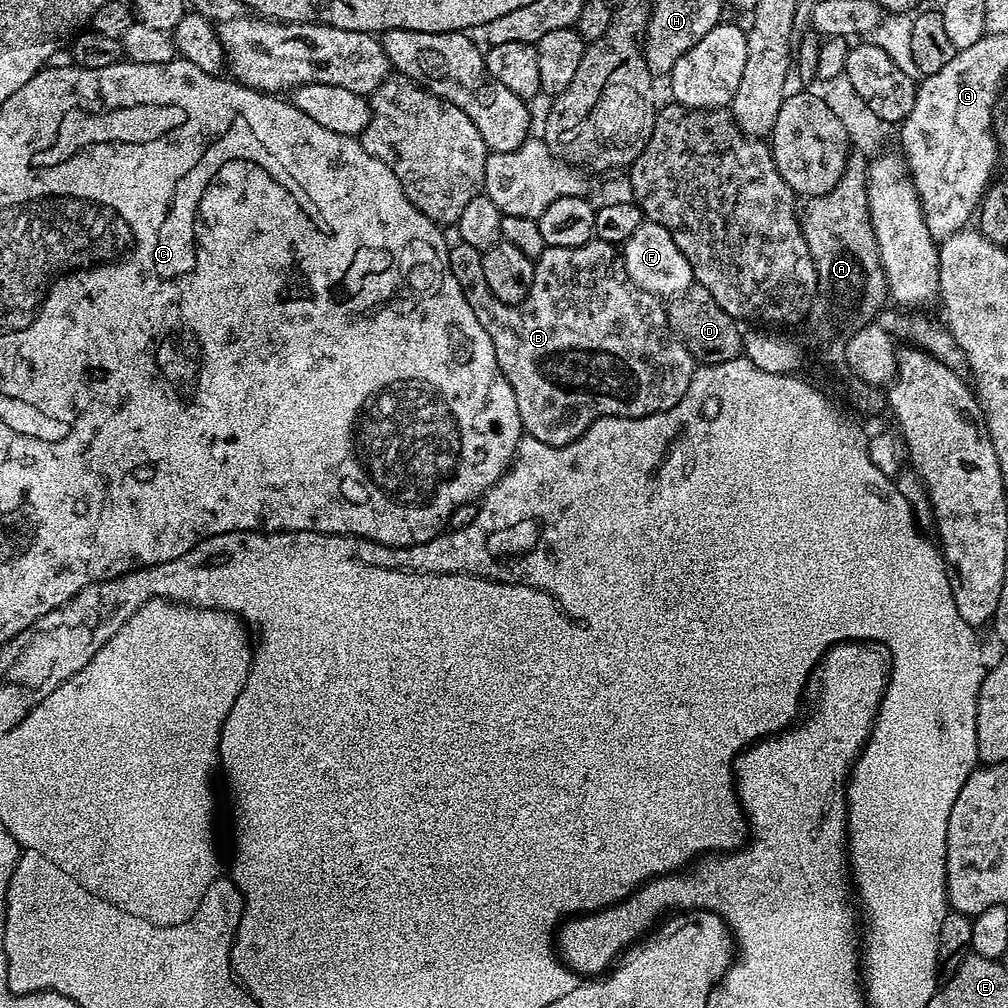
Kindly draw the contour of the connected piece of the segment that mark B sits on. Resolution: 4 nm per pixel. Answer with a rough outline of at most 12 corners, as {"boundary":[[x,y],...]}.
{"boundary":[[617,245],[545,247],[530,294],[450,270],[514,390],[566,446],[668,412],[698,361]]}

